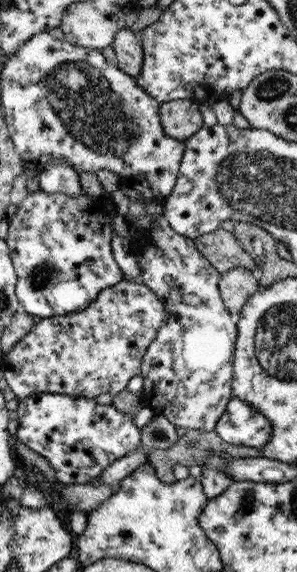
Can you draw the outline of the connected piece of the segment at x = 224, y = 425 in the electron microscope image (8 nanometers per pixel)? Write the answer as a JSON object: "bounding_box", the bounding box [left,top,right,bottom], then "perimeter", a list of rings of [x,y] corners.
{"bounding_box":[215,397,272,448],"perimeter":[[[232,397],[215,429],[223,441],[261,448],[272,437],[270,421],[252,405]]]}

